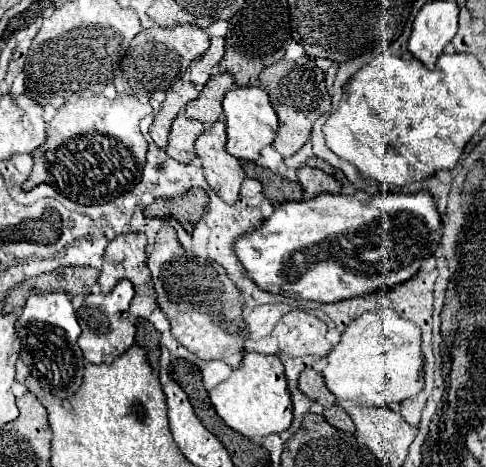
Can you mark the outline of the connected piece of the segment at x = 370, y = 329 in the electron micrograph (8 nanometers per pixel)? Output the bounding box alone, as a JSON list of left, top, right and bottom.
[322,308,424,415]

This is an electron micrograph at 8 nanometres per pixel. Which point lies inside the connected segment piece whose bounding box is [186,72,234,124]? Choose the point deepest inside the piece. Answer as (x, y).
(206, 108)

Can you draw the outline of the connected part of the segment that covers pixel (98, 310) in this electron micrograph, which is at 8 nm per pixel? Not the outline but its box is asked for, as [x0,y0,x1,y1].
[78,280,134,364]

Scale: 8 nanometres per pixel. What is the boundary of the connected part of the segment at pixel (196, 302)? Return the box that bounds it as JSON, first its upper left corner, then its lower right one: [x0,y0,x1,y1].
[148,224,246,368]

